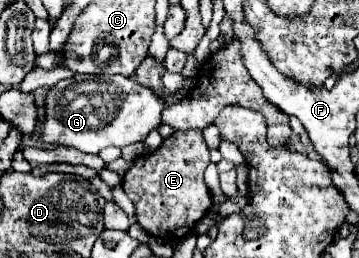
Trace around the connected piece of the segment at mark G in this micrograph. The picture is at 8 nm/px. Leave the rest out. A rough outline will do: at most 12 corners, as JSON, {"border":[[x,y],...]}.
{"border":[[75,74],[49,88],[39,138],[99,154],[159,128],[133,78]]}

